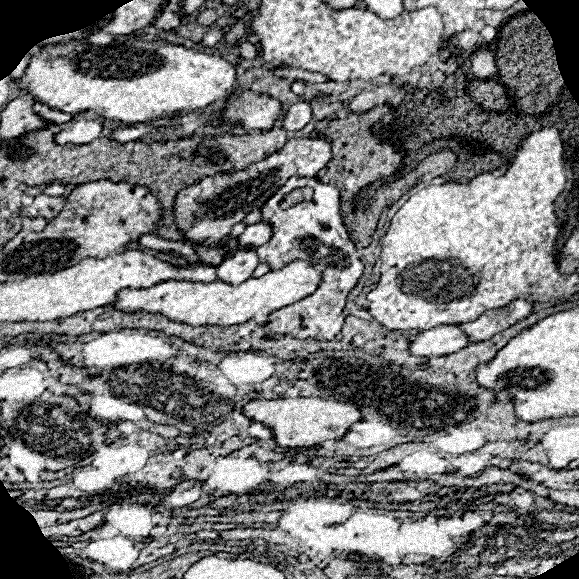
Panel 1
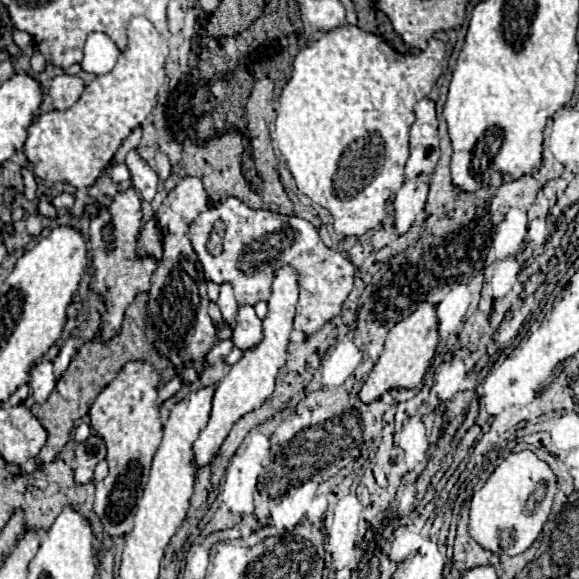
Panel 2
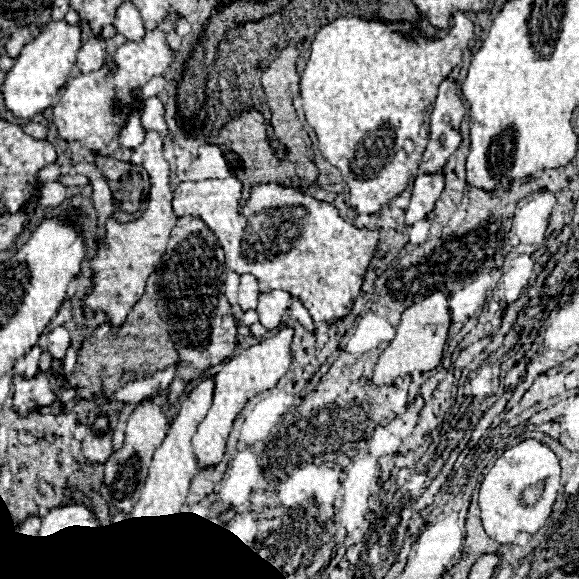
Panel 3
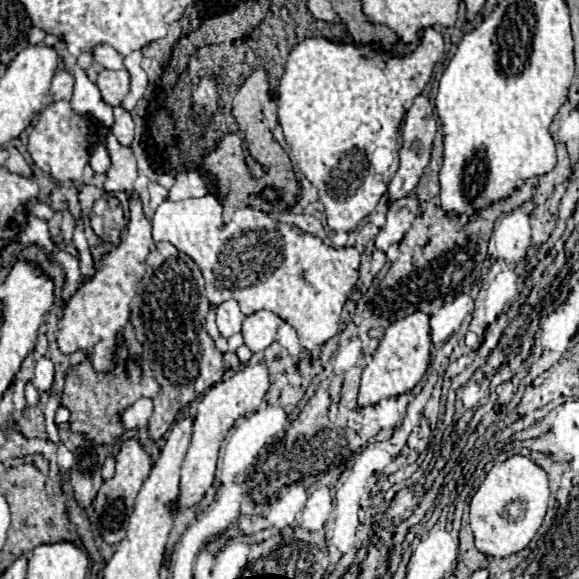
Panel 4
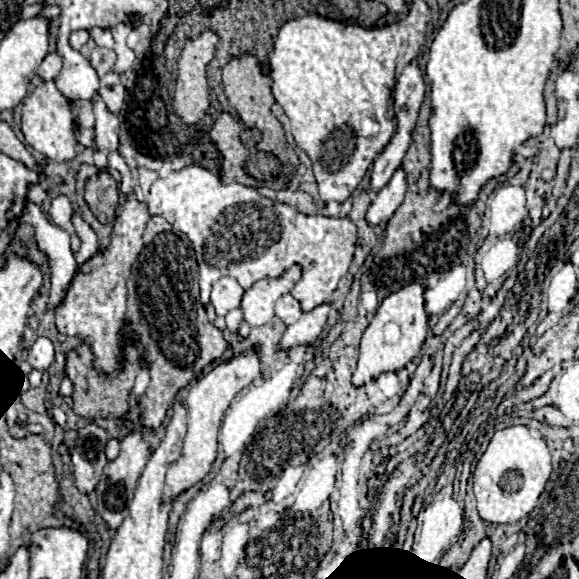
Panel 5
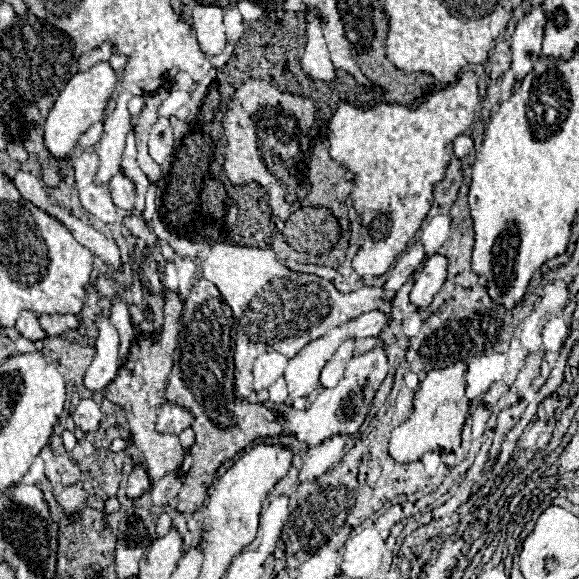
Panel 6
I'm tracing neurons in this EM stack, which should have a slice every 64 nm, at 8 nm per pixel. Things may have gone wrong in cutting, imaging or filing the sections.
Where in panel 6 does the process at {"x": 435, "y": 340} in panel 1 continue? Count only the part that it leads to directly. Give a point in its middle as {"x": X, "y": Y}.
{"x": 427, "y": 284}

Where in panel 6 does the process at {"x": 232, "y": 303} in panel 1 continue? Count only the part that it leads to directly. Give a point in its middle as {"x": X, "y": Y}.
{"x": 232, "y": 518}

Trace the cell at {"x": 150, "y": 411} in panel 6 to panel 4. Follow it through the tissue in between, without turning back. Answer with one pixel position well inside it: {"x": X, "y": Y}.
{"x": 99, "y": 309}

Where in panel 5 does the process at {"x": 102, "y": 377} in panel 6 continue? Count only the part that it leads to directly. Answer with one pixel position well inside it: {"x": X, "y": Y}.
{"x": 57, "y": 243}

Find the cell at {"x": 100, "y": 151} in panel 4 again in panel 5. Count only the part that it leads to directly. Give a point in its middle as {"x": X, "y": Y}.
{"x": 86, "y": 136}

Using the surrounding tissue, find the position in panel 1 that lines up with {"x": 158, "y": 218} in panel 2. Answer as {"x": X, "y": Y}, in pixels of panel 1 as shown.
{"x": 279, "y": 140}

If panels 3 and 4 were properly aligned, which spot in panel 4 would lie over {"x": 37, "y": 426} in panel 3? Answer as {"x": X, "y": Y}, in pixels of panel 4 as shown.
{"x": 24, "y": 456}

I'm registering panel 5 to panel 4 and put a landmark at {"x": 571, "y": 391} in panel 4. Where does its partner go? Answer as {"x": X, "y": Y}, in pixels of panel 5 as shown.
{"x": 569, "y": 353}

